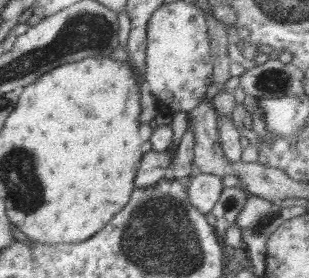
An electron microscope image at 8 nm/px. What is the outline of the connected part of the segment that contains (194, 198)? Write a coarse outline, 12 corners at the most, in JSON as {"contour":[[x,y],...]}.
{"contour":[[195,172],[187,188],[192,206],[211,212],[220,199],[222,180]]}

